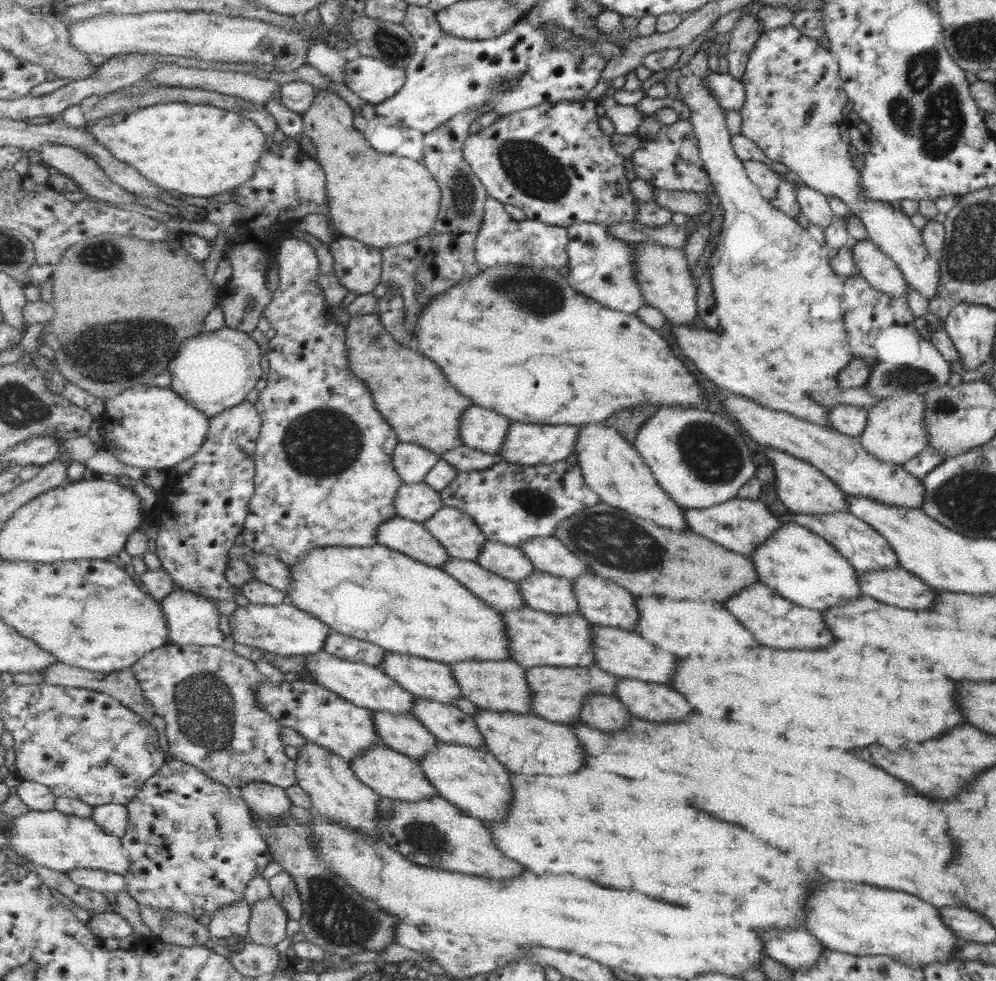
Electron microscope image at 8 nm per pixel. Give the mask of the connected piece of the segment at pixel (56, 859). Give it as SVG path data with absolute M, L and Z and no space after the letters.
M57 809L50 811L30 810L17 818L5 829L13 851L35 864L67 873L75 869L106 870L123 875L131 870L133 859L123 846L122 837L107 833L91 817L65 814Z

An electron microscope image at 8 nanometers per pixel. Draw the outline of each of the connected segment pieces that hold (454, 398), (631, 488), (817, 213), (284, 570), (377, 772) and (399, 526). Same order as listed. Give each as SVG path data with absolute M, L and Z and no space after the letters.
M377 313L350 317L347 325L347 347L351 371L373 391L375 406L394 426L400 441L430 448L437 454L463 446L461 418L473 406L445 376L445 371L429 356L411 350L393 337Z
M601 423L583 424L575 448L577 464L583 471L587 485L608 506L625 510L639 518L673 531L689 531L686 510L674 502L655 478L646 458L615 427Z
M791 176L791 181L795 183L795 199L799 203L801 214L805 216L808 222L819 226L819 228L824 229L829 226L835 216L827 204L826 196L811 187L805 186L795 176Z
M254 552L251 556L245 556L243 560L254 568L257 579L263 581L283 592L291 590L291 568L281 560L267 554Z
M380 743L367 750L365 754L359 754L357 758L350 761L350 764L355 775L361 781L367 783L367 786L378 791L383 797L417 802L419 800L431 800L431 798L439 796L439 789L427 777L418 759L411 758L410 755L400 753L398 750L393 750L393 748L385 744Z
M397 516L383 522L378 529L378 544L391 547L392 550L402 551L403 554L410 555L411 558L418 559L420 562L429 563L430 567L443 569L452 560L451 554L421 522L411 521L410 519Z

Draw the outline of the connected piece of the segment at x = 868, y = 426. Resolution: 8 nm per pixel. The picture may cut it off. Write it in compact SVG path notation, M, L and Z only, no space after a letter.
M901 393L881 399L867 410L863 432L857 437L859 444L871 456L886 463L901 465L927 448L927 429L923 425L923 393Z

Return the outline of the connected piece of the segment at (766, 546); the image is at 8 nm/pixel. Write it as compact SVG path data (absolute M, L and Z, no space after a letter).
M783 524L769 538L765 538L763 545L759 545L749 559L758 573L759 583L803 608L825 610L855 602L859 595L863 595L853 567L827 541L799 524Z

